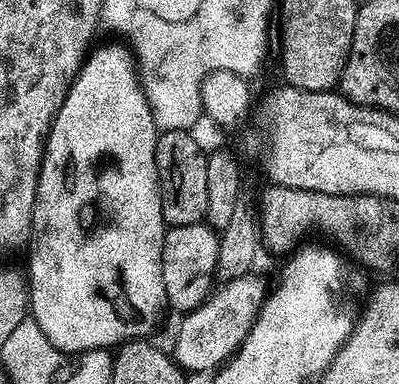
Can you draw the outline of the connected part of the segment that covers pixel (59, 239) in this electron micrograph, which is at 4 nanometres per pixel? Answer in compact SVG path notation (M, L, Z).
M104 46L98 51L95 49L83 61L77 77L70 83L70 91L66 93L64 104L58 110L58 115L50 126L50 134L46 137L46 149L42 152L42 167L36 184L34 229L32 245L29 247L31 250L30 274L28 273L28 310L32 315L32 321L40 328L40 332L44 332L44 336L48 336L50 343L57 350L63 350L71 356L81 356L91 350L105 350L131 340L145 339L153 332L154 325L157 324L158 317L162 314L162 306L167 305L164 276L162 275L162 249L164 248L164 236L168 229L168 218L166 222L165 216L162 215L164 203L158 184L156 156L154 155L160 130L154 125L153 113L146 99L136 93L138 74L136 73L135 55L126 46L125 48Z

